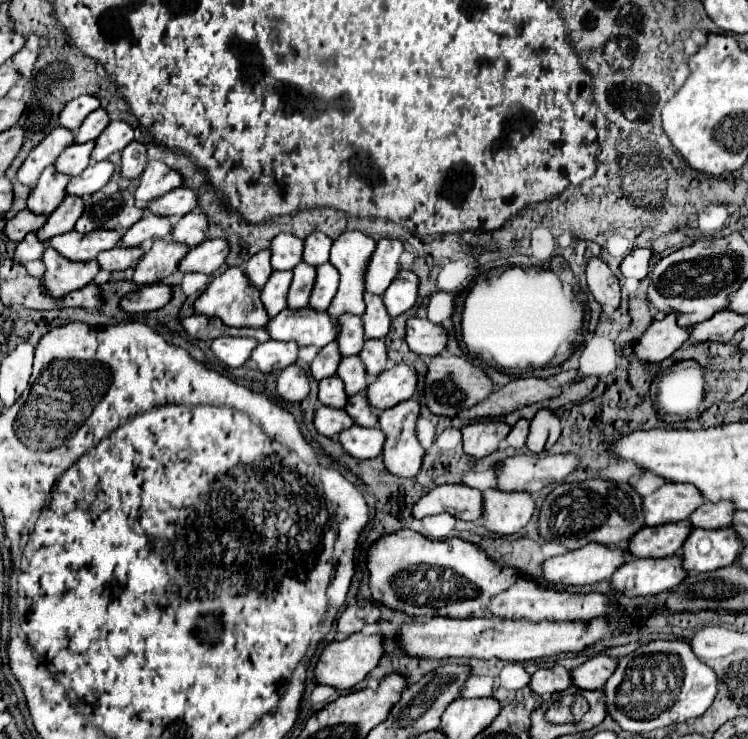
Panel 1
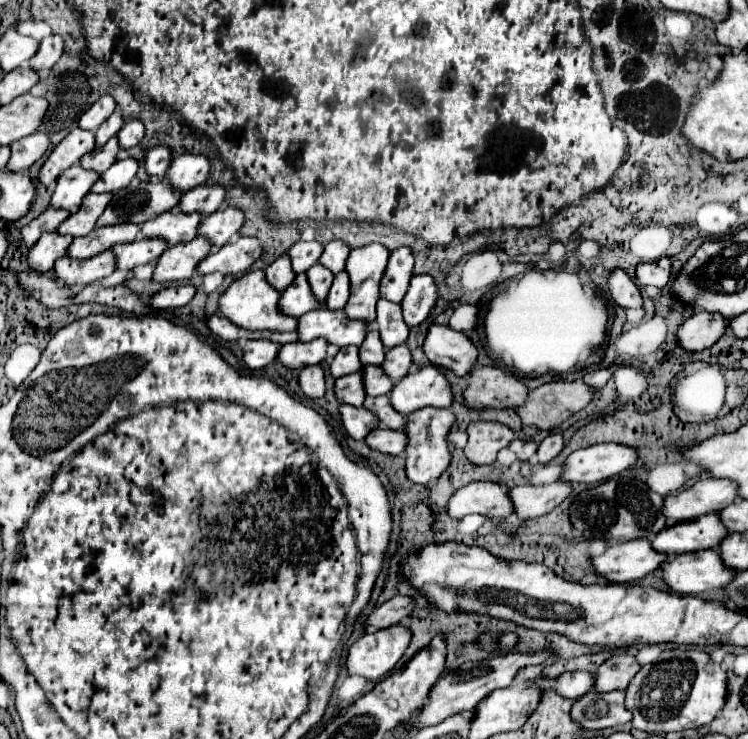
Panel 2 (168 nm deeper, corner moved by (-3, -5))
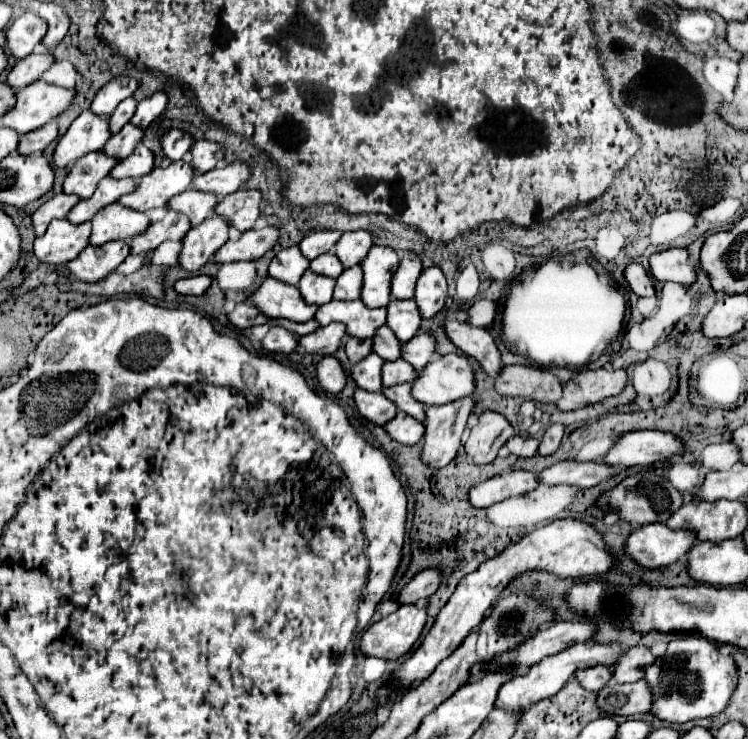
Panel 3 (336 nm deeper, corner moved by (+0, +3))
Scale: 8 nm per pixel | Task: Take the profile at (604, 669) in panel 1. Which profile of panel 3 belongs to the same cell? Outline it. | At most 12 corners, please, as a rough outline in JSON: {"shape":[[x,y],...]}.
{"shape":[[636,645],[618,661],[614,679],[634,683],[656,657],[648,647]]}

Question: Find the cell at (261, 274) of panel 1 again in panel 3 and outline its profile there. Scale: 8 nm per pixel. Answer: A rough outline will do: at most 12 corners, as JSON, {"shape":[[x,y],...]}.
{"shape":[[298,247],[282,249],[270,277],[298,285],[310,261]]}

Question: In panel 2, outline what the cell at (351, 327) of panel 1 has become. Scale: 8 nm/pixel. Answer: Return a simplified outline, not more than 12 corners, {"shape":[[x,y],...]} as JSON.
{"shape":[[377,329],[359,347],[363,365],[381,365],[385,347]]}

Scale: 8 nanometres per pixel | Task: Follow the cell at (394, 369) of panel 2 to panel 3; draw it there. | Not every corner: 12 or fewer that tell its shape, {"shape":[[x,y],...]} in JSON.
{"shape":[[420,333],[402,345],[402,359],[422,371],[436,339]]}

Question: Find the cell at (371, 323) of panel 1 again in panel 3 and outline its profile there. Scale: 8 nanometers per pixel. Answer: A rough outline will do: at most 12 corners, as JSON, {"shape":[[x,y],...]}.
{"shape":[[414,299],[390,301],[388,325],[410,341],[422,323]]}

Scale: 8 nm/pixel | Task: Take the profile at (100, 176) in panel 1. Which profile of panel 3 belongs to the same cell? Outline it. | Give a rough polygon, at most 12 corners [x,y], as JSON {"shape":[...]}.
{"shape":[[146,145],[122,159],[110,177],[142,177],[154,169],[154,153]]}

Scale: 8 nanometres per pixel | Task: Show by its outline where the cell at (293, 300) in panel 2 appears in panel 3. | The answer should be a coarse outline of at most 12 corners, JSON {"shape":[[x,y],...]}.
{"shape":[[306,271],[298,289],[306,303],[330,303],[336,281]]}

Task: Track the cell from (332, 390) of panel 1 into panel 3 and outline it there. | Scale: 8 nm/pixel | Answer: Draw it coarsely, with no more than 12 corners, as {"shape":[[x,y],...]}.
{"shape":[[376,353],[352,367],[352,377],[366,391],[382,389],[384,359]]}

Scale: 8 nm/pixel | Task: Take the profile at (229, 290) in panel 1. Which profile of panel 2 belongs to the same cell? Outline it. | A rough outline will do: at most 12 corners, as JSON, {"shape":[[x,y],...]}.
{"shape":[[261,269],[235,279],[219,313],[249,331],[293,331]]}

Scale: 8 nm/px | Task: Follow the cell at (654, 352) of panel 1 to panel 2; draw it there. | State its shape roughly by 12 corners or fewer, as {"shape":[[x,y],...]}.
{"shape":[[695,311],[677,329],[677,347],[709,349],[725,319]]}

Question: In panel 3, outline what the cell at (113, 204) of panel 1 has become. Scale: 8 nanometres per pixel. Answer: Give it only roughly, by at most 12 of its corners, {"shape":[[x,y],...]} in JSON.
{"shape":[[174,161],[138,181],[124,207],[148,211],[168,207],[186,191],[194,167]]}

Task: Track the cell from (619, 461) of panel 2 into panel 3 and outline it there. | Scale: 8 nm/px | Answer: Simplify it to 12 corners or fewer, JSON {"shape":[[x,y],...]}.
{"shape":[[634,431],[602,457],[608,465],[652,465],[682,455],[680,437]]}

